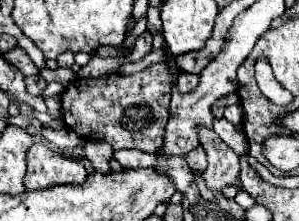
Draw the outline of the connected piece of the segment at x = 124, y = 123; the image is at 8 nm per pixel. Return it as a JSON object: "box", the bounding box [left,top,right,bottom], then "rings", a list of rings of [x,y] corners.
{"box":[63,63,173,153],"rings":[[[165,63],[149,65],[133,75],[107,73],[99,79],[73,81],[63,91],[63,121],[83,141],[107,141],[113,149],[157,153],[163,145],[165,125],[169,119],[171,83],[173,77]]]}

